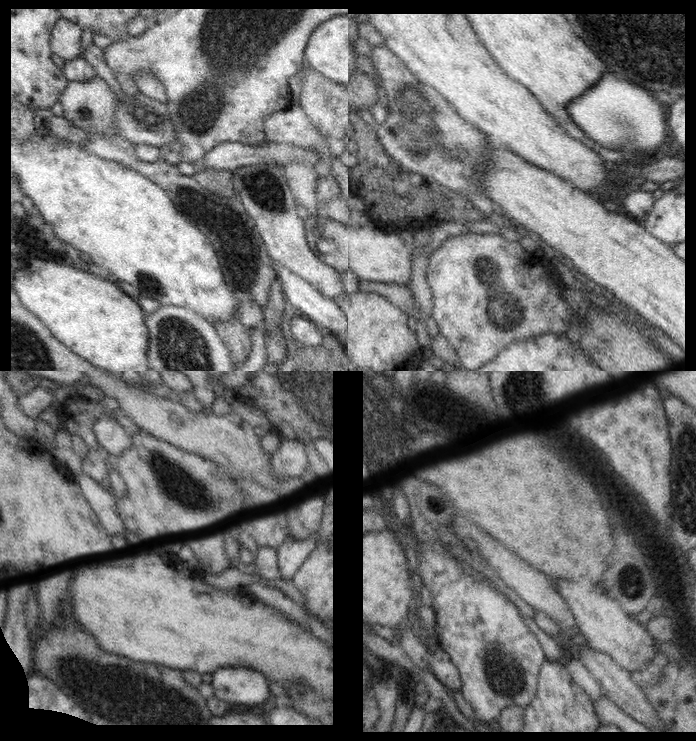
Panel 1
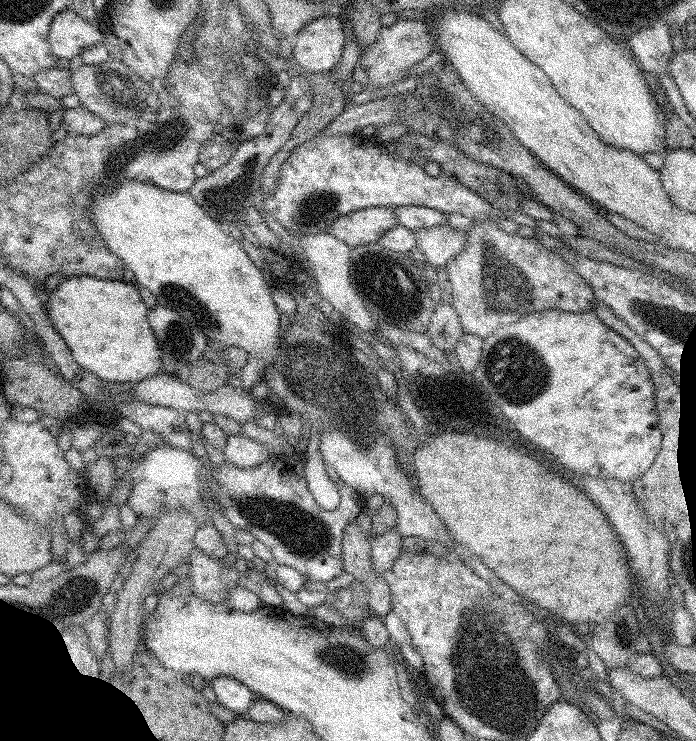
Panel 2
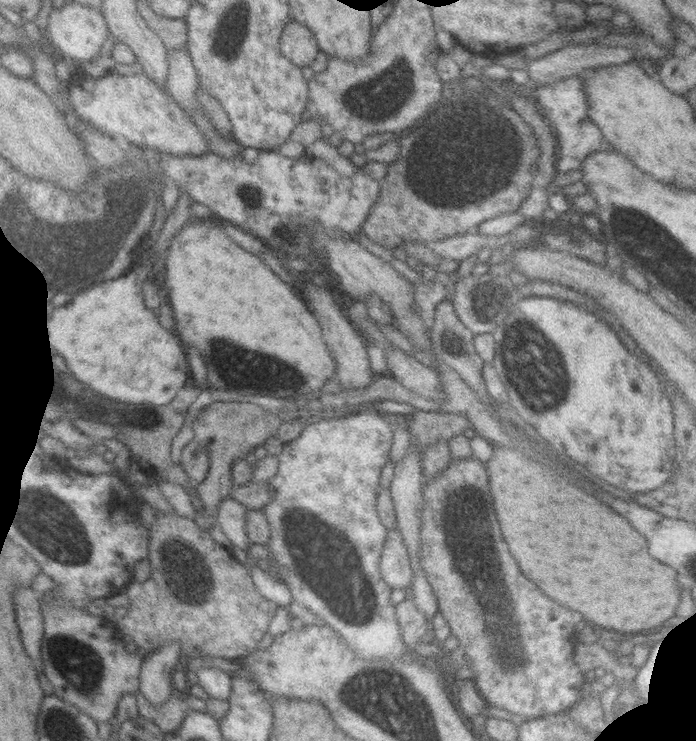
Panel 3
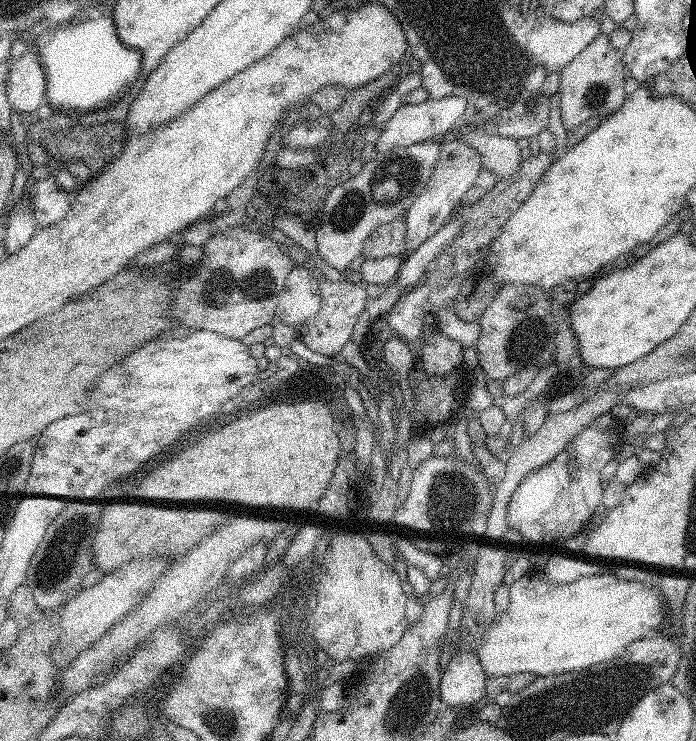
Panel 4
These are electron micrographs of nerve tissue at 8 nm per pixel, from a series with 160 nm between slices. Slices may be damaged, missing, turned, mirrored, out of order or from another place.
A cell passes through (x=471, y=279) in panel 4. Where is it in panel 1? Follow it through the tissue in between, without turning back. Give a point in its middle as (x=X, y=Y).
(x=235, y=336)

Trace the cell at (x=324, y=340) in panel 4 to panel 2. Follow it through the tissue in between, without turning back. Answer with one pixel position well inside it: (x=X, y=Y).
(x=387, y=285)

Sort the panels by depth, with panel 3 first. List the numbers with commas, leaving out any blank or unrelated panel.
3, 2, 1, 4

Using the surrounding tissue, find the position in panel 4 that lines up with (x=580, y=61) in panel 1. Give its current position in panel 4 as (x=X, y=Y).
(x=125, y=12)

